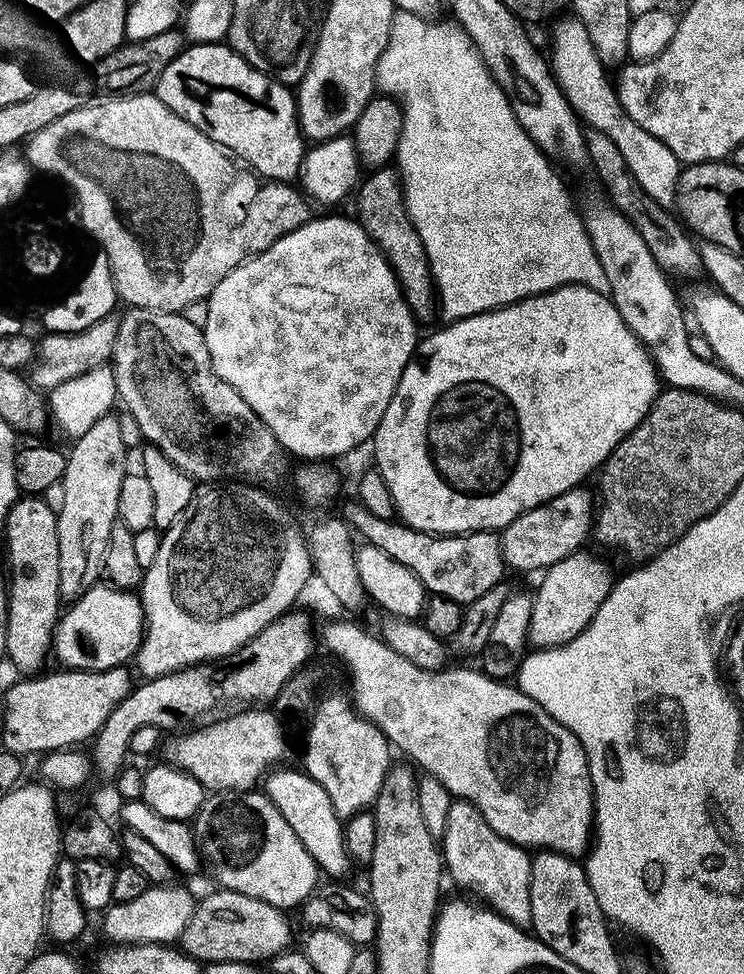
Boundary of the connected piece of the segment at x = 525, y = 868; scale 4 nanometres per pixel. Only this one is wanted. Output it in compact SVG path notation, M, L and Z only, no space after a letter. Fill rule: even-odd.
M453 799L450 814L446 814L446 830L442 837L442 859L447 875L460 888L479 898L496 912L522 929L531 925L530 878L532 856L519 844L502 838L490 828L486 818L469 800ZM476 895L476 896L475 896ZM484 900L485 901L484 901Z

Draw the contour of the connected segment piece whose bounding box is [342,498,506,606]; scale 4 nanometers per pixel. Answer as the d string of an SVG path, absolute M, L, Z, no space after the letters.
M351 498L344 504L342 519L363 543L378 546L394 562L402 562L424 584L431 595L454 598L462 606L474 603L486 590L501 583L505 578L501 537L495 531L461 532L454 536L437 536L434 532L419 532L399 519L378 518L366 510L359 499Z

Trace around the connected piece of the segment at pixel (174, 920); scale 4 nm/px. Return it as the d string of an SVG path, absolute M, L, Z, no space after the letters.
M149 886L146 894L141 894L139 898L134 898L134 902L113 903L102 916L104 917L104 932L112 939L109 941L116 946L125 944L163 944L168 946L173 942L179 941L180 936L186 930L186 922L190 922L197 901L195 899L192 900L191 894L186 889L174 887Z

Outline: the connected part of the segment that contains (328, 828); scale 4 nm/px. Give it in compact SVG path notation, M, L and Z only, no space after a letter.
M277 767L268 773L262 781L262 791L264 795L278 806L282 818L290 822L290 830L298 834L298 842L306 846L310 858L314 858L317 869L324 872L328 878L344 878L348 872L348 867L353 867L354 861L348 855L347 848L344 847L344 824L342 818L334 810L330 802L330 794L322 790L322 786L314 778L310 778L307 772L296 768Z

